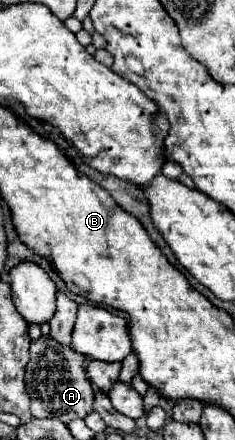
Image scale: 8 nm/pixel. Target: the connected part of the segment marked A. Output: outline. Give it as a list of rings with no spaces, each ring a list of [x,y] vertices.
[[[41,336],[31,342],[31,358],[25,368],[25,384],[31,396],[31,414],[35,418],[59,418],[69,424],[75,418],[85,418],[93,412],[93,384],[87,378],[85,356],[77,354],[67,344],[55,342],[51,336]]]

